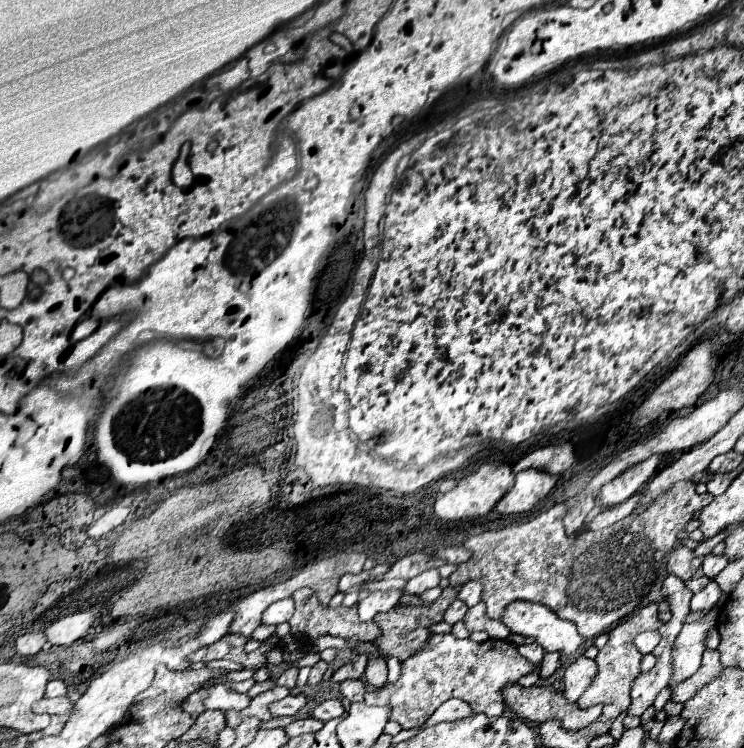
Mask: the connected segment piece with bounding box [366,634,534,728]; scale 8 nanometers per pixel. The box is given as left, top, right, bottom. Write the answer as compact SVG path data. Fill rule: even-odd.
M432 634L428 646L402 662L402 674L394 684L366 694L366 704L388 706L392 710L390 720L402 728L422 726L434 710L448 698L462 698L474 712L488 716L500 716L505 709L502 690L518 678L532 674L534 666L518 654L518 646L508 640L486 640L482 644L470 638L456 638L452 634Z

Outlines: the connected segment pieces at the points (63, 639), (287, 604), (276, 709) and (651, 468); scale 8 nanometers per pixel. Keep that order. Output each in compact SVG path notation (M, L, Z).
M88 610L86 612L74 612L74 614L68 614L68 616L58 618L56 622L52 622L44 630L44 634L46 634L46 638L48 638L50 644L70 646L76 640L84 638L92 624L94 624L92 612L88 612Z
M284 598L274 602L264 614L262 614L262 624L282 624L288 622L294 614L294 600L292 598Z
M286 696L282 700L276 700L270 704L270 714L272 716L292 716L296 714L302 706L306 704L306 696Z
M660 454L650 456L648 460L624 470L620 476L616 476L608 484L604 484L600 490L602 506L616 506L616 504L628 500L630 496L634 496L636 492L640 492L642 486L646 486L646 482L658 472L660 460L662 460Z

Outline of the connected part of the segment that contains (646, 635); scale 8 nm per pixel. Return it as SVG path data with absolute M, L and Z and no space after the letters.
M642 632L634 638L634 646L642 652L642 654L648 654L652 652L660 642L660 634L658 632Z

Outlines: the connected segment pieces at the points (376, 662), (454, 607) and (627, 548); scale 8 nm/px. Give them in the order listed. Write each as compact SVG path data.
M372 658L368 662L366 672L364 672L364 680L376 688L384 686L386 684L386 660L384 658Z
M454 600L454 602L448 606L448 610L444 612L444 620L450 622L450 624L456 624L458 620L464 618L466 610L468 610L468 606L466 606L462 600Z
M676 482L670 490L660 494L650 506L642 512L634 512L620 522L592 532L580 530L574 534L566 534L562 526L562 518L566 514L566 504L556 504L540 516L532 518L526 524L506 526L500 530L482 532L464 542L464 548L472 552L472 560L458 566L456 572L450 574L450 584L458 586L470 580L480 580L484 584L482 600L486 604L486 616L492 620L500 620L506 606L516 600L524 602L540 602L554 610L560 618L570 620L578 626L580 636L594 638L602 632L608 632L610 626L616 626L624 620L634 608L642 602L642 598L650 592L658 574L666 568L666 558L678 546L678 532L686 526L692 514L706 504L710 504L712 494L696 494L692 482Z

